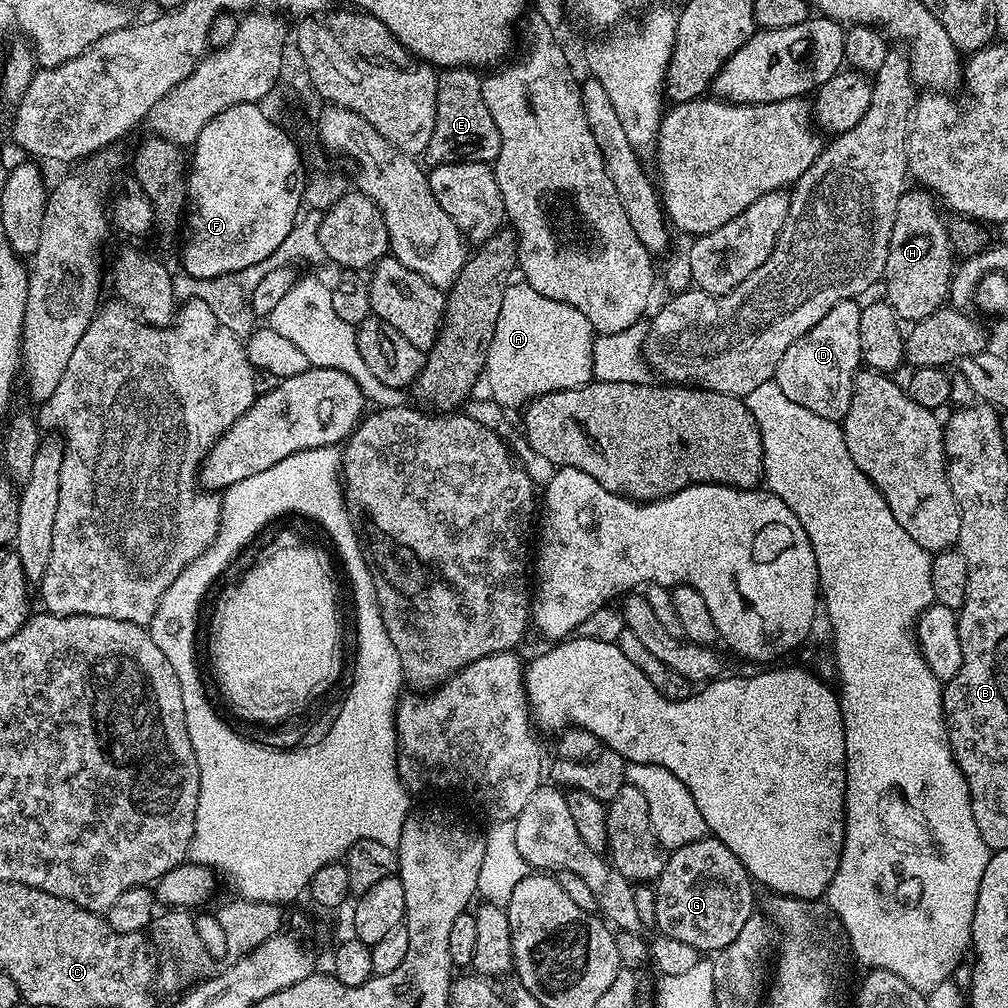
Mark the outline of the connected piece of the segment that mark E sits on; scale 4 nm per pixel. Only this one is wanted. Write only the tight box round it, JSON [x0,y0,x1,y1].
[426,68,500,165]

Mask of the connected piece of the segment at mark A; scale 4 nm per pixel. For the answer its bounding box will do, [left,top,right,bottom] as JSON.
[484,282,594,410]

